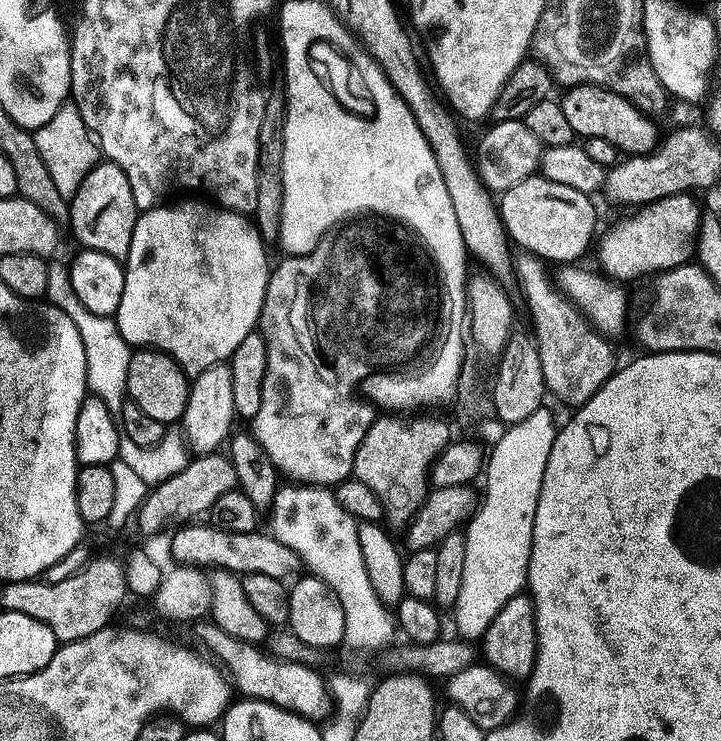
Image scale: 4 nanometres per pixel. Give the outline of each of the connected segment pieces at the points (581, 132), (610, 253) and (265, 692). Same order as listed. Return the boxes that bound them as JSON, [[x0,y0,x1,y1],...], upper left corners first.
[[563,84,662,157],[598,194,700,282],[195,622,329,722]]

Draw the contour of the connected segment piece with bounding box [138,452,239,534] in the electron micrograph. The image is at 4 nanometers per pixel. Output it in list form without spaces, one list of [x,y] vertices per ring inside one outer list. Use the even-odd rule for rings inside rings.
[[[217,452],[209,454],[208,456],[197,457],[192,461],[194,462],[188,465],[184,470],[180,471],[178,474],[177,472],[173,473],[171,478],[166,482],[159,483],[155,489],[149,491],[148,499],[140,508],[138,515],[138,523],[140,522],[142,531],[148,532],[147,534],[157,534],[163,533],[168,528],[166,526],[170,525],[172,522],[178,522],[177,524],[191,523],[199,519],[196,517],[202,515],[204,512],[209,513],[222,496],[237,491],[239,487],[237,472],[231,459],[227,455]]]

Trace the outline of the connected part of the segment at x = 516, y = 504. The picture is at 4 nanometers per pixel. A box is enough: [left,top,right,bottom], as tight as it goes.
[454,410,558,641]

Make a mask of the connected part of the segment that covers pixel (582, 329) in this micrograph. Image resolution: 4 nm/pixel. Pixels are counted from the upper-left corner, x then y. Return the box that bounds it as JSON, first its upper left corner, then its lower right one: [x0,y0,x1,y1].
[514,254,618,410]

